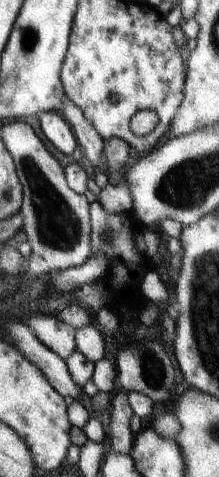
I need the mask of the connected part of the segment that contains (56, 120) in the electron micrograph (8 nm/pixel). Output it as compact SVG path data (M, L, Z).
M59 112L37 113L42 133L62 155L70 155L78 145L72 127Z

